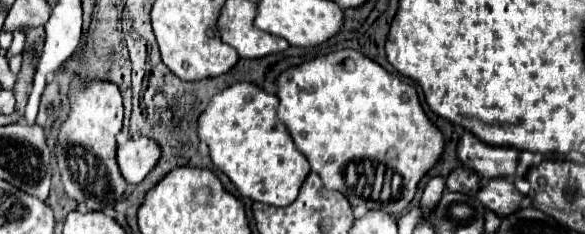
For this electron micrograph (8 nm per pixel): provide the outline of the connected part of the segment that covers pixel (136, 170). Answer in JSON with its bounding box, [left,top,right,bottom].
[117,138,161,184]

